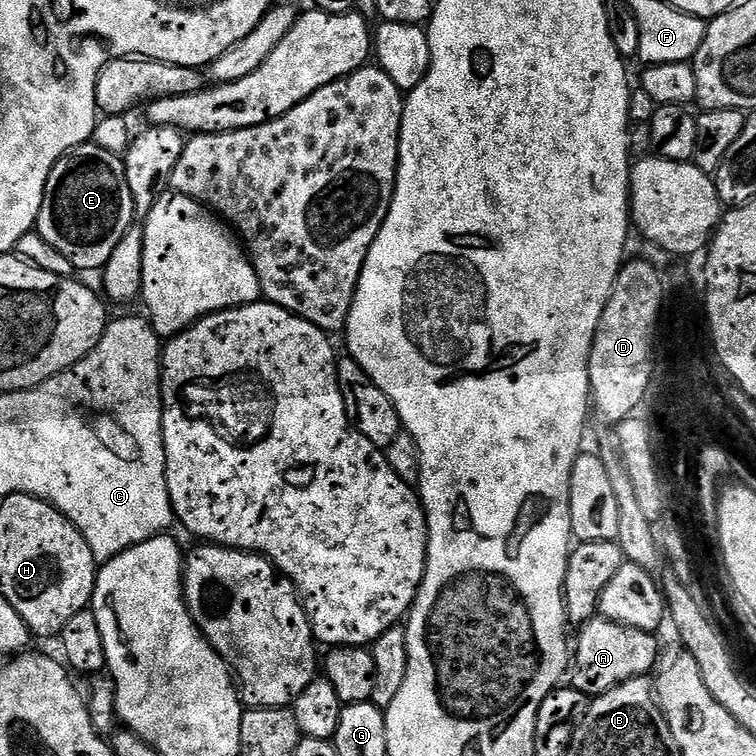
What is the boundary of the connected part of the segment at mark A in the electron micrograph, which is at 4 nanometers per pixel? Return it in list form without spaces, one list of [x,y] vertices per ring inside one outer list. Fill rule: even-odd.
[[[599,614],[579,625],[577,632],[580,633],[574,636],[574,651],[570,656],[570,684],[586,698],[600,696],[626,680],[647,677],[662,655],[662,644],[653,633],[605,620]]]

